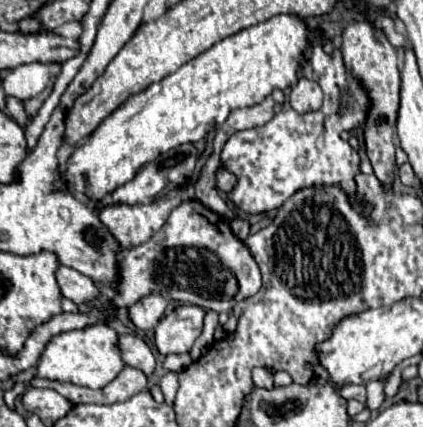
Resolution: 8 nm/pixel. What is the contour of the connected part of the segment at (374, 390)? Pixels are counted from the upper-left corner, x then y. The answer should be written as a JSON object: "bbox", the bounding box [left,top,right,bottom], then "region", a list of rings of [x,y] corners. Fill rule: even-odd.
{"bbox":[366,376,388,410],"region":[[[388,376],[366,384],[366,390],[368,390],[368,402],[366,402],[366,406],[368,406],[370,410],[378,410],[380,404],[384,402],[384,382],[386,382],[386,378],[388,378]]]}

